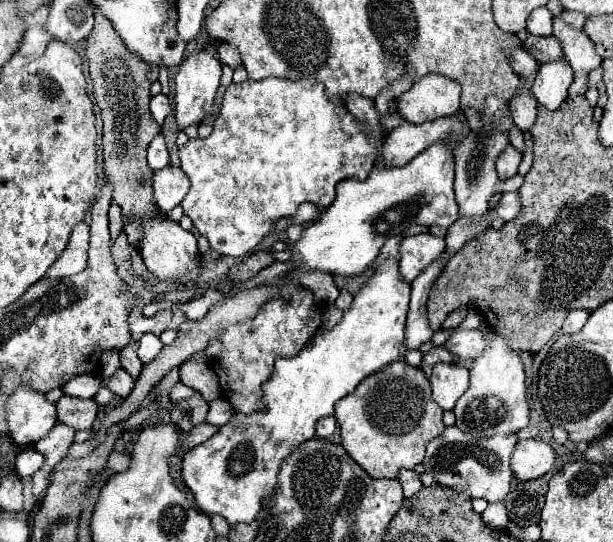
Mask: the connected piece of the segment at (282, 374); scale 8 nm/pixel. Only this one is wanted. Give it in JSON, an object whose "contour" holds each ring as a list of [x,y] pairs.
{"contour":[[[387,259],[353,297],[351,309],[343,315],[339,325],[335,325],[331,331],[319,331],[299,351],[299,355],[275,361],[275,371],[271,379],[263,383],[263,409],[249,415],[235,413],[211,439],[189,449],[183,455],[183,481],[193,491],[195,501],[203,513],[217,513],[225,517],[229,525],[251,523],[253,519],[257,519],[263,503],[273,495],[277,487],[277,473],[281,461],[289,457],[295,447],[315,437],[315,423],[321,417],[333,415],[335,401],[351,393],[367,375],[383,369],[393,361],[399,361],[405,355],[405,319],[409,309],[409,295],[411,285],[403,281],[397,261]]]}

